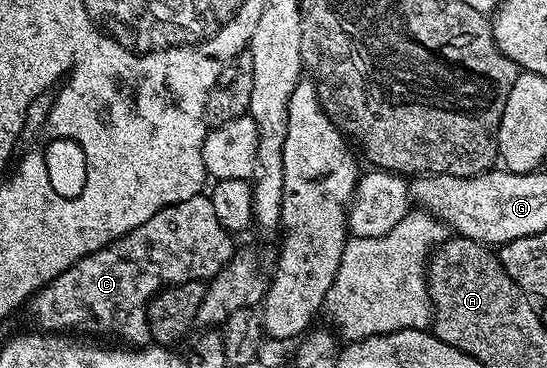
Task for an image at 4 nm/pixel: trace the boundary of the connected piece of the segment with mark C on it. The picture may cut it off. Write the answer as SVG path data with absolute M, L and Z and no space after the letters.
M198 195L178 205L163 207L147 223L135 227L127 235L105 245L79 260L67 271L63 271L50 285L43 285L31 298L33 305L33 321L38 330L58 335L97 335L93 333L110 333L118 337L118 342L129 347L144 347L150 344L149 303L154 293L166 283L182 281L205 281L212 279L233 260L235 248L234 238L229 230L219 223L215 215L215 207L211 207L208 196Z

